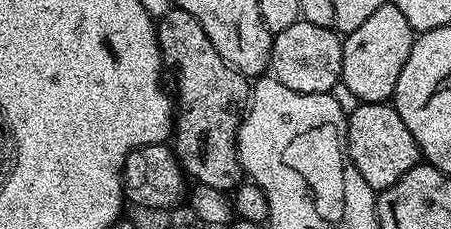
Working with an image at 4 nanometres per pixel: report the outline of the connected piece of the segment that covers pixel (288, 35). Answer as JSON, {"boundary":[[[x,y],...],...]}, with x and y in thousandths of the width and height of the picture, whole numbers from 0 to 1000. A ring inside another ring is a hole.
{"boundary":[[[665,83],[647,100],[647,118],[630,118],[630,135],[608,148],[596,314],[614,354],[630,362],[630,380],[647,380],[647,397],[665,397],[674,415],[732,406],[758,349],[758,183],[761,166],[741,127],[701,118]]]}

